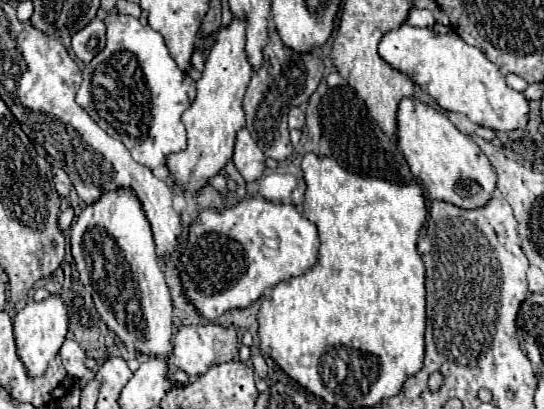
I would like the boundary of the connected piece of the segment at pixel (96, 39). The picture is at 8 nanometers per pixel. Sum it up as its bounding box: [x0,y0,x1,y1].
[70,19,105,63]

